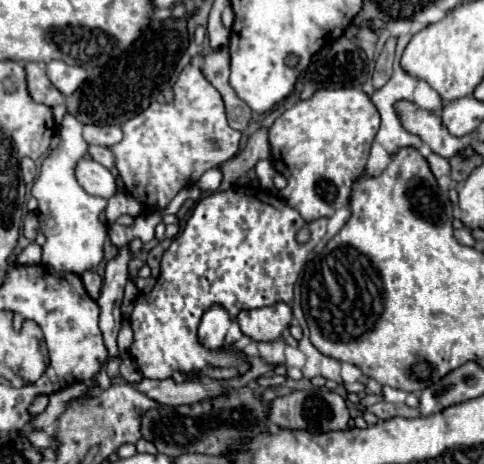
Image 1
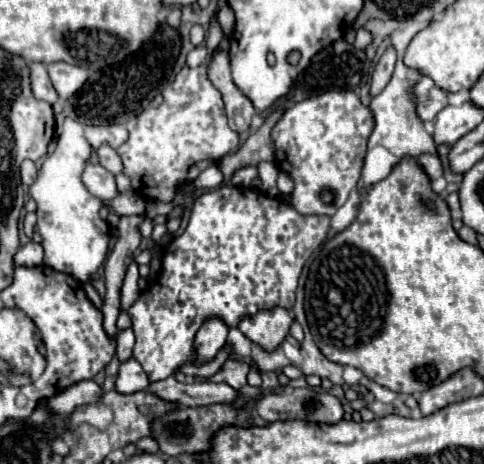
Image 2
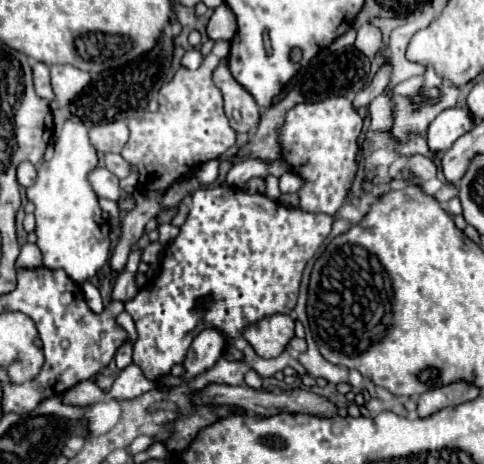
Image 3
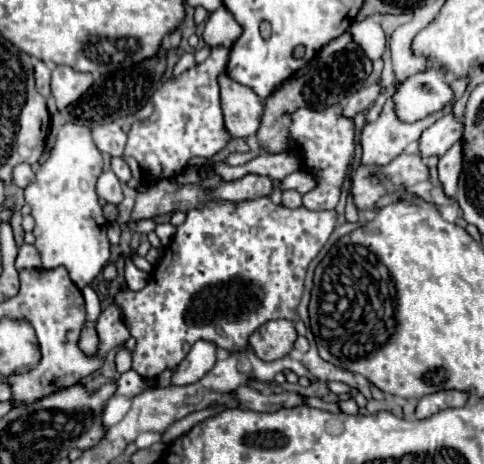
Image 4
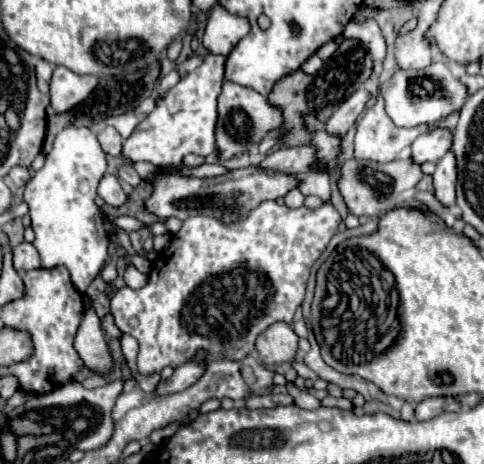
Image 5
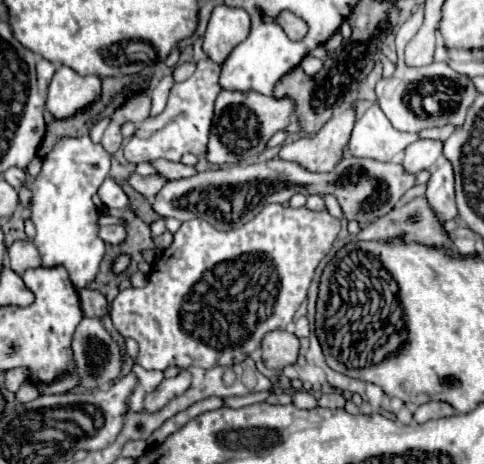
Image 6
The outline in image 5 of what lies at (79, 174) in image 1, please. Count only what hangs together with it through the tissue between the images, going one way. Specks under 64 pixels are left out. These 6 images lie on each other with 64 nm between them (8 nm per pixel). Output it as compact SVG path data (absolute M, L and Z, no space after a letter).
M106 174L98 186L98 196L110 204L110 206L122 206L126 202L126 194L122 192L120 184L118 184L118 178L112 176L112 174Z

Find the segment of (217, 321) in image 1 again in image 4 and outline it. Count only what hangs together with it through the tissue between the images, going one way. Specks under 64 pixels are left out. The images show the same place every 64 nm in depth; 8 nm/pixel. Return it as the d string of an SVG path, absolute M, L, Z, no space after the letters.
M196 342L188 356L180 362L172 376L172 386L184 386L184 384L194 384L200 380L216 362L216 346L210 342Z

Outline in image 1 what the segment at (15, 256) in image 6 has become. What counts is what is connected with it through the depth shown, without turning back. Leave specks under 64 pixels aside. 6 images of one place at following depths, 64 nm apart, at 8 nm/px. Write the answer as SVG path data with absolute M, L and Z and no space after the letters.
M30 242L20 254L16 254L16 264L40 264L42 262L42 248Z

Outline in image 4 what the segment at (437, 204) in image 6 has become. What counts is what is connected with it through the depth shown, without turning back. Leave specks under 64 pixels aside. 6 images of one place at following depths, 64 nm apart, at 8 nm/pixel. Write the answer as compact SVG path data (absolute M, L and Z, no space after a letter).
M456 142L438 162L438 180L448 198L456 196L458 174L462 170L462 144Z

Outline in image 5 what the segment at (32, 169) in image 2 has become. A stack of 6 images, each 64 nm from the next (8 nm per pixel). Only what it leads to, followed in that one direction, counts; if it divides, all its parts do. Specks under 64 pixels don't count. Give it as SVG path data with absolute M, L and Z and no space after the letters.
M16 166L8 172L8 178L14 186L24 186L28 180L30 180L30 170L28 168L22 168L22 166Z

